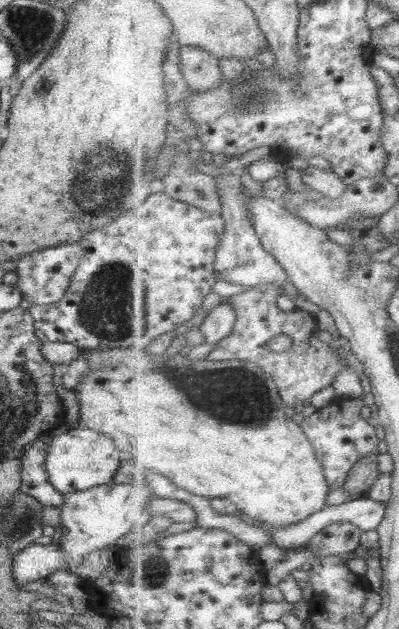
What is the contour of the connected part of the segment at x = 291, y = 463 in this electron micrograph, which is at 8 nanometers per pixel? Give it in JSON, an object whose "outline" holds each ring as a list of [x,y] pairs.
{"outline":[[[176,342],[167,344],[162,348],[136,350],[136,348],[110,348],[102,352],[85,352],[88,361],[88,374],[74,388],[76,399],[79,402],[79,420],[85,428],[102,432],[110,436],[115,447],[121,450],[130,450],[128,460],[135,469],[160,472],[171,478],[180,488],[198,494],[202,500],[213,498],[231,498],[242,511],[242,514],[252,520],[264,522],[268,527],[283,528],[299,524],[302,520],[320,512],[328,506],[330,496],[330,481],[326,477],[326,467],[318,458],[317,448],[306,433],[302,424],[286,414],[286,401],[282,397],[277,381],[254,361],[243,360],[210,360],[202,359],[190,361],[189,356],[182,356],[176,351]]]}

